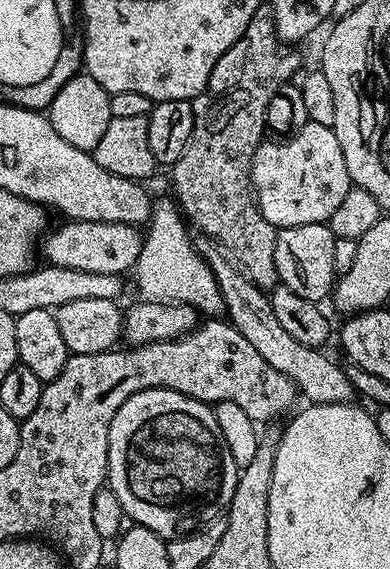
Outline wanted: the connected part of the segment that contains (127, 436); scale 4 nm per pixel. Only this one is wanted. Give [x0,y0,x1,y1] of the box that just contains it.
[108,387,239,541]

